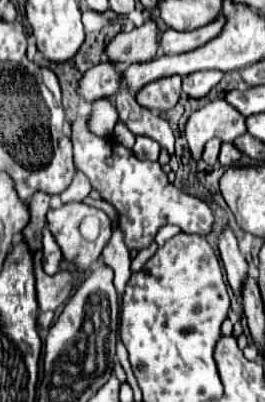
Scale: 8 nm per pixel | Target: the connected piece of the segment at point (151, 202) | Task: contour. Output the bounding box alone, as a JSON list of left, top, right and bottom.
[70,115,214,251]

